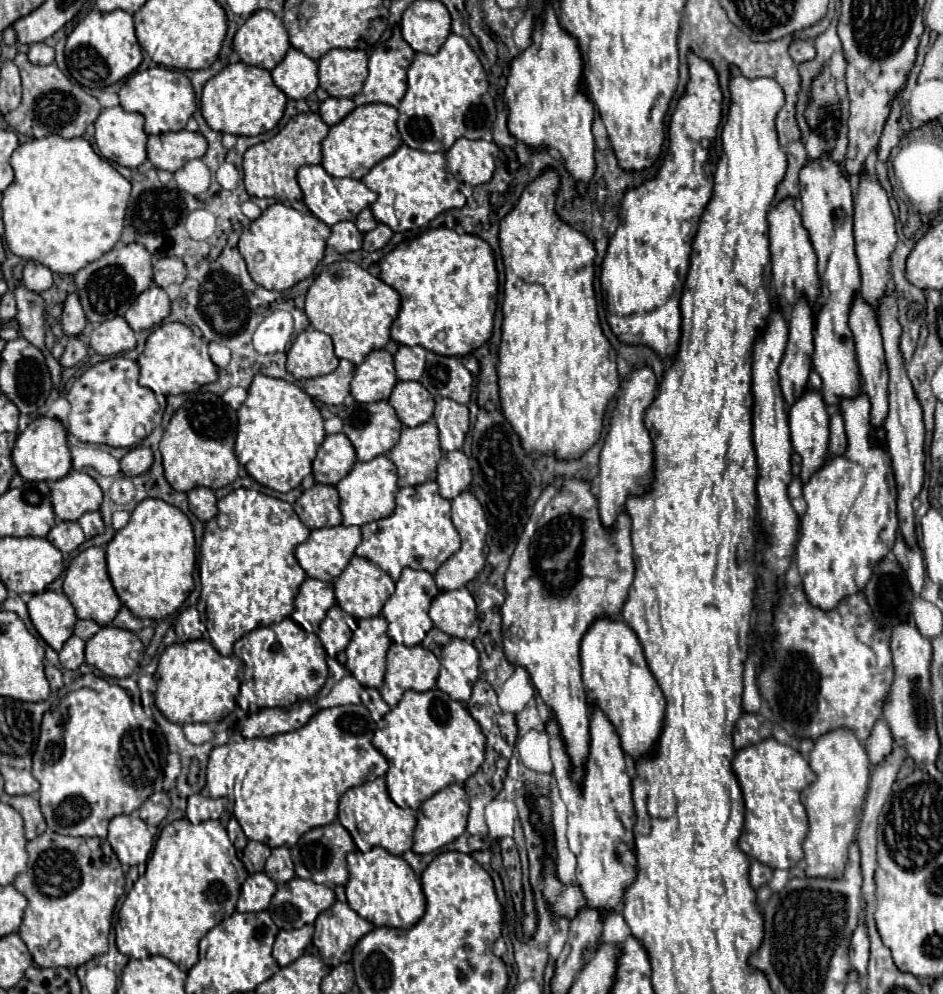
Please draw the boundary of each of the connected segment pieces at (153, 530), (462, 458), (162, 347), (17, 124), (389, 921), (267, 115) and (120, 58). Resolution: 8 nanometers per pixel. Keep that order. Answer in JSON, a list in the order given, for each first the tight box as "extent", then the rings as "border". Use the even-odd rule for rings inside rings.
[{"extent":[106,500,196,620],"border":[[[142,500],[126,528],[106,546],[108,574],[122,604],[142,620],[160,620],[174,614],[194,590],[196,542],[186,514],[164,500]]]},{"extent":[438,452,472,500],"border":[[[444,452],[438,464],[438,478],[440,496],[446,500],[456,498],[460,492],[464,492],[472,482],[472,472],[468,466],[468,458],[464,452]]]},{"extent":[138,322,218,394],"border":[[[182,322],[160,324],[146,340],[146,348],[138,358],[140,384],[150,388],[154,394],[186,394],[218,380],[218,368],[208,356],[208,340],[196,336]]]},{"extent":[4,54,100,138],"border":[[[18,54],[14,58],[14,64],[18,66],[22,76],[22,102],[16,110],[4,116],[14,132],[28,138],[44,138],[52,134],[62,138],[76,138],[82,136],[90,124],[94,124],[100,114],[98,100],[86,94],[80,84],[72,84],[56,64],[36,66],[28,62],[26,54]]]},{"extent":[346,847,426,928],"border":[[[374,847],[368,852],[354,850],[346,856],[350,880],[346,884],[346,896],[352,910],[374,926],[386,928],[412,928],[424,914],[426,898],[420,880],[404,858],[388,854],[384,848]]]},{"extent":[200,62,286,136],"border":[[[236,62],[206,82],[200,98],[200,110],[208,126],[216,132],[228,132],[234,136],[258,136],[272,130],[280,122],[286,100],[286,94],[274,86],[268,70]]]},{"extent":[66,10,142,88],"border":[[[92,10],[68,36],[66,66],[76,82],[86,88],[104,88],[130,76],[142,62],[142,50],[134,34],[134,20],[124,10]]]}]

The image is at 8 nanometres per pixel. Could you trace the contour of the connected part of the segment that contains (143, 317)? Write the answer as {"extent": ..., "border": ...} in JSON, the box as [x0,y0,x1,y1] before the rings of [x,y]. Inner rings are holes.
{"extent":[124,284,170,332],"border":[[[154,284],[136,298],[136,302],[124,314],[124,318],[134,332],[142,332],[160,324],[168,314],[170,314],[170,298],[160,286]]]}

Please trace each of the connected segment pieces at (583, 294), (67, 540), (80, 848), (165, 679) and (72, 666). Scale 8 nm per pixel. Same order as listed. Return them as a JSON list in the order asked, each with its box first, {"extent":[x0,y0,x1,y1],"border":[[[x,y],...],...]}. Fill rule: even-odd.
[{"extent":[498,168,620,458],"border":[[[552,168],[524,188],[516,206],[500,222],[500,248],[506,268],[504,322],[498,364],[502,412],[512,424],[528,454],[554,452],[558,458],[576,458],[586,452],[602,430],[608,402],[620,388],[616,352],[604,336],[594,296],[594,244],[556,214],[560,176]]]},{"extent":[48,522,84,554],"border":[[[58,522],[48,532],[48,542],[52,542],[62,554],[68,554],[76,550],[84,542],[84,532],[78,526],[78,522]]]},{"extent":[14,830,124,968],"border":[[[46,830],[44,834],[28,842],[26,852],[28,870],[16,876],[14,888],[22,892],[28,900],[18,934],[20,938],[24,938],[34,962],[44,968],[78,968],[94,956],[104,954],[108,950],[114,906],[124,894],[124,872],[110,842],[104,838],[74,838]]]},{"extent":[154,640,240,724],"border":[[[188,640],[168,646],[154,674],[158,690],[154,694],[158,710],[176,724],[218,722],[236,708],[240,690],[240,660],[235,655],[222,656],[208,640]]]},{"extent":[60,636,84,670],"border":[[[70,636],[60,650],[60,664],[68,670],[76,670],[80,664],[84,664],[84,640]]]}]

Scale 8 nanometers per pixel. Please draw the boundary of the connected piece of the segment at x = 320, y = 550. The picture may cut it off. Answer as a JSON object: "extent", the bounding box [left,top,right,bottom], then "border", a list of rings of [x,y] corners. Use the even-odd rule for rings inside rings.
{"extent":[296,526,360,582],"border":[[[332,526],[312,530],[308,540],[296,548],[296,560],[302,570],[316,580],[334,582],[360,544],[358,526]]]}

